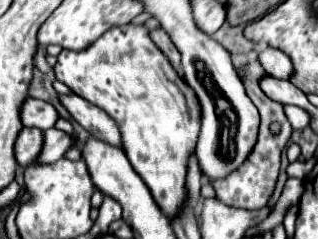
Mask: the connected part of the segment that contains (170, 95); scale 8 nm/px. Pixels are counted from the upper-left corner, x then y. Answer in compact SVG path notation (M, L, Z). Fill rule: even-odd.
M135 24L111 26L89 48L77 52L63 50L57 56L55 76L63 84L67 84L77 96L99 106L117 122L123 136L123 148L131 166L151 190L157 206L169 218L173 218L185 200L185 168L189 154L195 150L193 146L197 144L201 108L195 92L177 76L163 52L153 44L149 30L145 26Z

